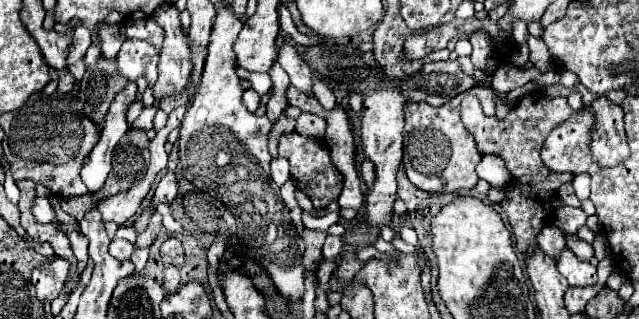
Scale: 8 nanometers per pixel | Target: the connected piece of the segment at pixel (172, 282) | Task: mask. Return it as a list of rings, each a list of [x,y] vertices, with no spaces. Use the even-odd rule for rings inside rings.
[[[167,265],[163,275],[165,275],[165,277],[163,277],[163,279],[165,279],[165,283],[163,283],[165,293],[177,291],[177,289],[179,289],[179,281],[181,281],[181,277],[179,277],[179,267],[171,267],[171,265]]]

